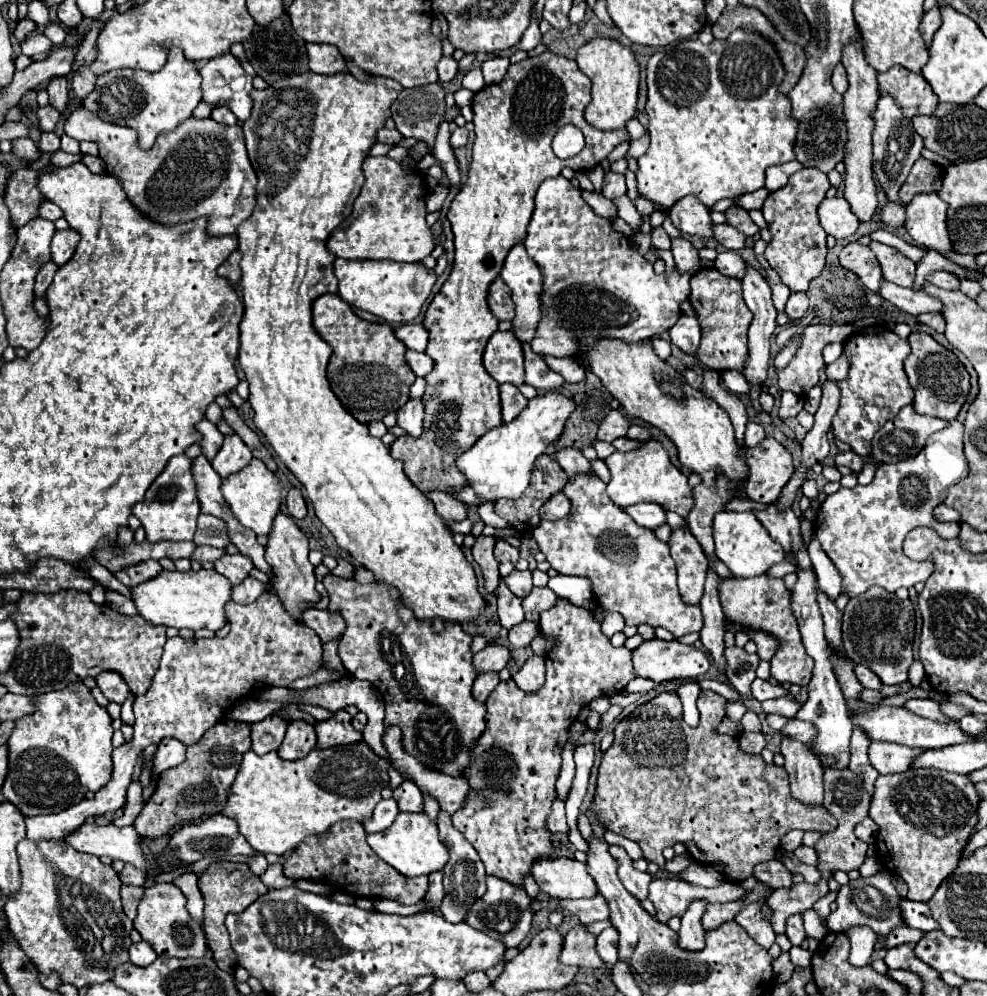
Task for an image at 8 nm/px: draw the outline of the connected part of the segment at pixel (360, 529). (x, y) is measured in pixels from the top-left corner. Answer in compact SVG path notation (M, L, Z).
M306 72L300 76L290 76L286 80L280 80L276 84L272 84L266 90L254 90L252 98L254 98L254 108L252 108L252 116L248 118L248 122L244 122L244 136L246 136L246 148L248 148L248 156L250 162L258 174L258 200L256 200L256 208L252 212L252 216L248 220L244 220L238 226L238 250L242 252L242 260L240 260L240 268L242 268L242 292L244 292L244 318L240 322L240 356L238 362L242 366L242 370L246 372L246 380L250 384L250 404L254 410L254 424L256 428L266 436L266 440L270 442L270 446L274 448L274 452L278 454L278 458L286 464L286 468L300 480L300 484L306 488L308 498L314 504L314 512L318 516L318 520L332 532L332 536L336 538L336 544L346 550L354 560L358 560L366 570L370 570L374 574L374 580L378 584L386 584L386 586L394 586L400 592L400 604L404 604L406 608L410 608L418 620L426 620L426 618L444 618L450 622L472 622L480 616L480 612L484 612L486 608L486 600L482 598L482 594L478 592L478 578L476 572L472 568L472 564L466 560L462 548L454 542L452 532L448 530L448 526L444 524L444 520L436 514L434 504L406 478L404 470L402 470L402 462L394 460L390 450L382 444L380 438L372 438L366 424L360 424L346 408L342 408L340 400L336 398L336 394L330 390L328 378L326 378L326 364L328 358L332 354L332 348L318 336L318 332L312 328L312 302L326 294L326 292L338 292L338 280L332 272L332 262L336 256L332 256L326 250L326 238L330 236L330 232L340 226L340 222L350 216L352 212L352 204L358 198L358 192L364 184L364 176L362 176L362 160L368 156L370 146L376 142L376 130L384 126L384 122L390 118L390 104L396 100L398 92L402 90L402 86L396 80L388 80L388 78L374 78L372 82L358 82L352 74L334 74L334 76L322 76L322 74L314 74L314 72Z

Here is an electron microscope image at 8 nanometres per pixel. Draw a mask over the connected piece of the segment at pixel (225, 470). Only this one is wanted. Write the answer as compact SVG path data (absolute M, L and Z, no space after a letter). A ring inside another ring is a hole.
M228 434L224 436L224 444L220 448L220 452L216 454L216 458L212 460L212 468L226 478L232 472L238 472L240 468L244 468L248 462L252 460L252 452L248 450L248 446L240 440L240 436L236 434Z

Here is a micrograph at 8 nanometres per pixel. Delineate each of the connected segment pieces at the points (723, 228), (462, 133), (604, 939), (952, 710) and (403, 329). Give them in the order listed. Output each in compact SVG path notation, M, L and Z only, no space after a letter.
M716 224L712 226L714 230L714 240L720 242L722 246L726 246L728 250L740 250L744 246L746 236L742 232L738 232L736 228L728 226L728 224Z
M454 128L454 132L450 134L450 144L452 144L452 148L456 150L456 148L462 148L462 146L466 146L466 142L468 142L468 130L466 128Z
M606 928L598 934L598 942L596 942L596 950L598 950L598 956L608 964L608 966L614 966L616 960L618 960L618 936L616 936L616 928Z
M942 702L942 704L940 704L940 710L942 710L948 718L954 718L954 720L960 720L962 716L970 714L964 706L956 706L956 704L950 704L950 702Z
M402 324L398 328L394 328L396 338L406 344L406 348L416 350L416 352L424 352L426 344L428 344L428 332L422 324Z

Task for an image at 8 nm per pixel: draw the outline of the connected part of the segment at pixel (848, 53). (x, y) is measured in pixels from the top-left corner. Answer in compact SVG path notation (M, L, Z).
M858 40L856 44L848 44L842 54L842 64L848 72L848 82L850 88L844 94L844 118L846 118L846 128L848 128L848 152L844 152L844 164L846 164L846 180L844 180L844 198L850 204L852 212L858 216L858 220L872 220L872 214L878 206L876 198L876 184L872 176L872 112L876 108L878 96L878 82L876 76L878 72L868 66L868 62L862 56L862 42Z

